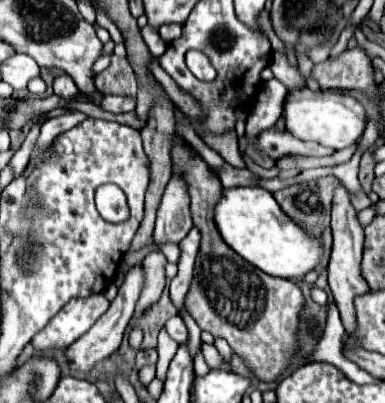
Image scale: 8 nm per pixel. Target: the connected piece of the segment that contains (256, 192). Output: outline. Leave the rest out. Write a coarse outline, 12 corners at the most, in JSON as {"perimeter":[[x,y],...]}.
{"perimeter":[[262,187],[224,189],[222,239],[272,277],[302,279],[322,237]]}

